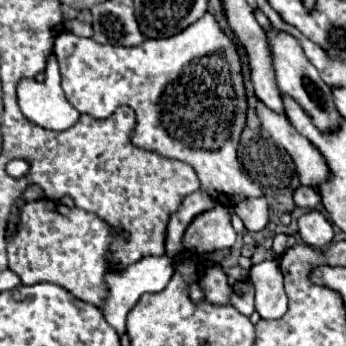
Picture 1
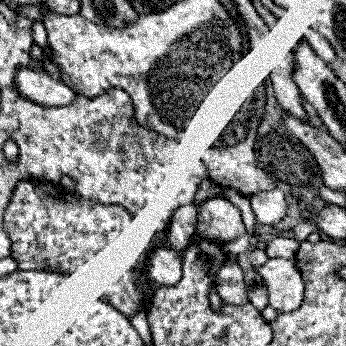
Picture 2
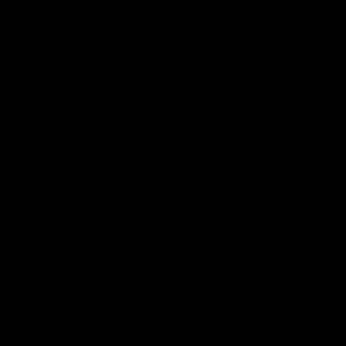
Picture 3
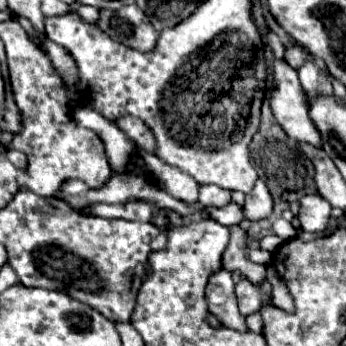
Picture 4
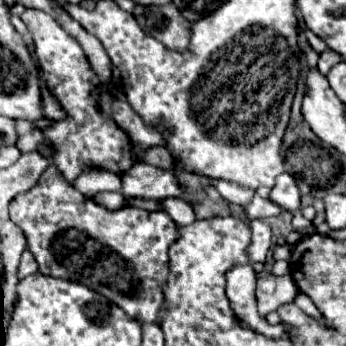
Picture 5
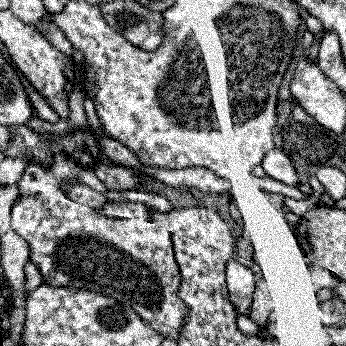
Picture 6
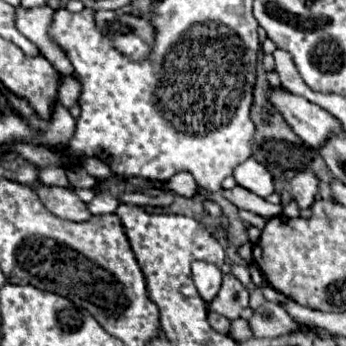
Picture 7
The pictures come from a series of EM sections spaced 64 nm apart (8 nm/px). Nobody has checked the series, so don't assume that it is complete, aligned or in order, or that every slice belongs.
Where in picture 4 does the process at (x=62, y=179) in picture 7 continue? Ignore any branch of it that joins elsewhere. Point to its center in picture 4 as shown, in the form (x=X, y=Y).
(x=102, y=263)

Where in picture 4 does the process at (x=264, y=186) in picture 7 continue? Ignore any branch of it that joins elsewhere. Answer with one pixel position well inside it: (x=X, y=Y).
(x=259, y=204)

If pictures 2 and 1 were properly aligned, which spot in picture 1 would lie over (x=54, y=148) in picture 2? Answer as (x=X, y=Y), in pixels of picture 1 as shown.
(x=61, y=165)

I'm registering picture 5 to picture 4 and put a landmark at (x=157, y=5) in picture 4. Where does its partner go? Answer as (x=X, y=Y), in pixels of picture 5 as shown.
(x=187, y=0)

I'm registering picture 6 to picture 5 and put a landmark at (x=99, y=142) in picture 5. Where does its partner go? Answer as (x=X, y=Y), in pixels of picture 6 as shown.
(x=73, y=142)

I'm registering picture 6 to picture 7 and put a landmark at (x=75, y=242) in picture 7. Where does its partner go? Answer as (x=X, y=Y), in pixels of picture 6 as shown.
(x=119, y=239)

